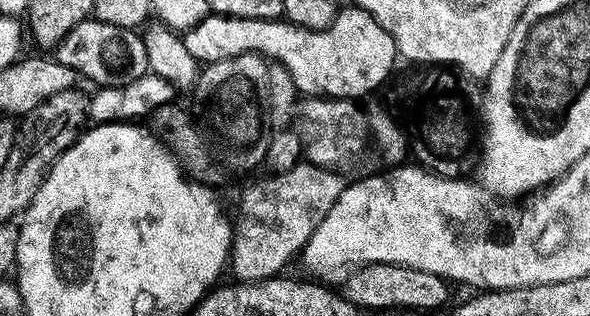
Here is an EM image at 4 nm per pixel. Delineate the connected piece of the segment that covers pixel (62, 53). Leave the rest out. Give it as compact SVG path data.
M89 16L72 28L54 46L54 57L58 64L76 71L81 79L97 82L97 87L122 86L130 84L134 77L132 53L142 46L142 38L131 29L112 26Z

